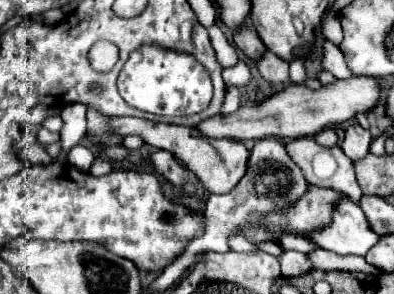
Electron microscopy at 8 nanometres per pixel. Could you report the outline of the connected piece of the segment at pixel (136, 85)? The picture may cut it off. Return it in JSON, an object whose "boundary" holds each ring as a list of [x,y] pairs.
{"boundary":[[[141,46],[129,56],[117,78],[117,90],[129,106],[163,116],[197,114],[209,106],[213,96],[209,74],[199,62],[193,62],[189,54],[161,50],[159,46]]]}

